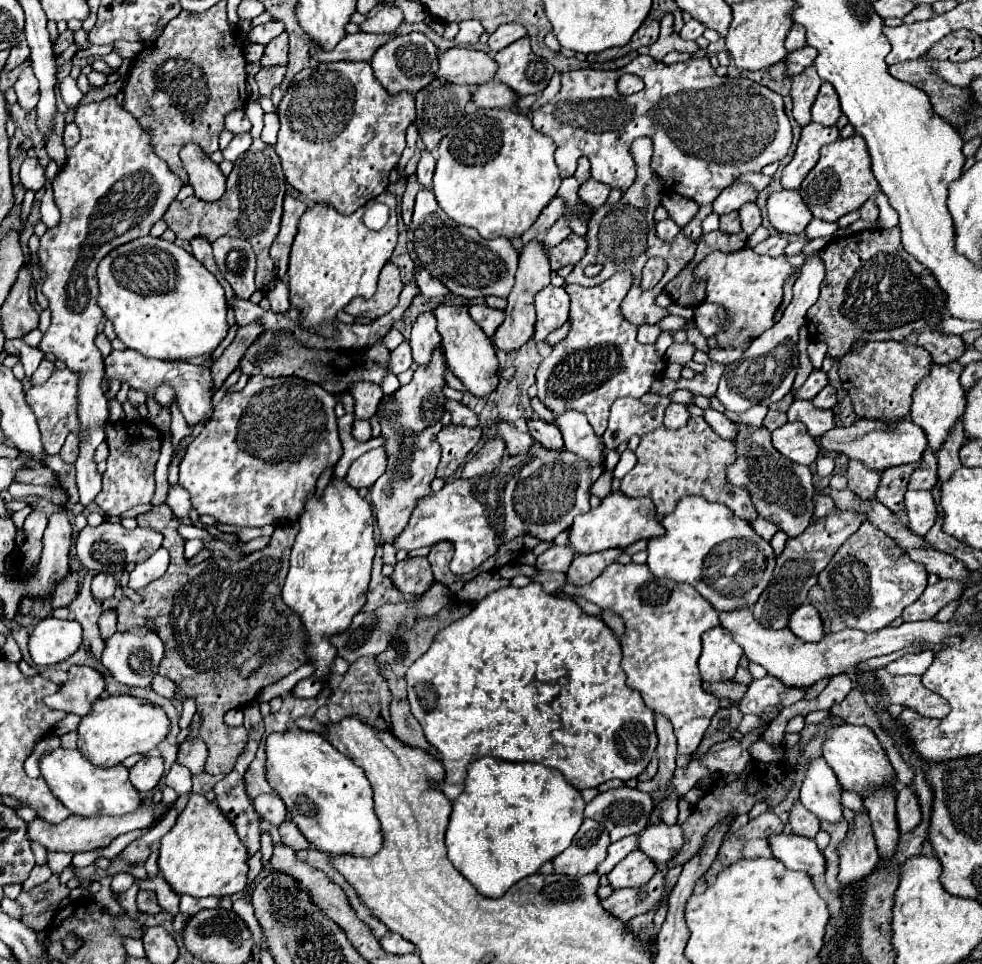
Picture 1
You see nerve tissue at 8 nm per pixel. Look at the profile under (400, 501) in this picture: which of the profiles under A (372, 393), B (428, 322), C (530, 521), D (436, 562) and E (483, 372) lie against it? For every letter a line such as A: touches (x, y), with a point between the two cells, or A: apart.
A: touches (378, 403)
B: touches (430, 356)
C: touches (410, 517)
D: apart
E: touches (445, 357)

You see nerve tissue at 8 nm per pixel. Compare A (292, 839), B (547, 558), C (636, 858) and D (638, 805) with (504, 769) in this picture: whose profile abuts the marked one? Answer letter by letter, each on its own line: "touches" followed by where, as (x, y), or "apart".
A: apart
B: apart
C: apart
D: touches (583, 810)

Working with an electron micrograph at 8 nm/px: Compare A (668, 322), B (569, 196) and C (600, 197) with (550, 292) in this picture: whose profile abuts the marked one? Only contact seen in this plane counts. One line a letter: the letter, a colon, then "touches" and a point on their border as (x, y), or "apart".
A: apart
B: apart
C: apart

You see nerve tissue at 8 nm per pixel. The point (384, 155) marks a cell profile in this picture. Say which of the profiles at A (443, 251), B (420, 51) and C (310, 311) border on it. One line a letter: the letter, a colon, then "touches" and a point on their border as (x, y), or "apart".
A: apart
B: touches (384, 87)
C: touches (338, 211)

